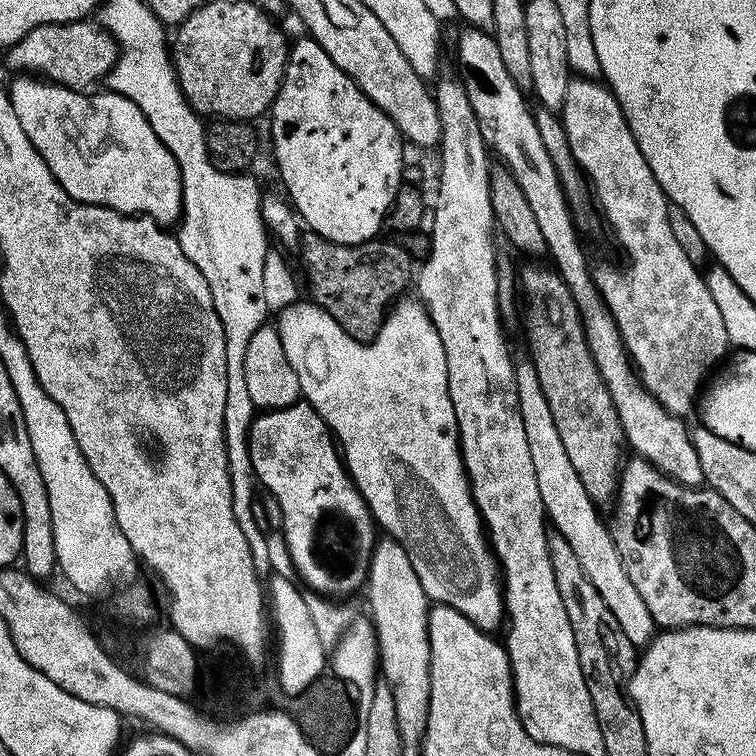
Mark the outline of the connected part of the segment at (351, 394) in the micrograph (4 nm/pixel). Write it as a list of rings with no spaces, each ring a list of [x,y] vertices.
[[[401,298],[389,307],[384,325],[373,340],[367,342],[350,338],[346,330],[333,316],[315,302],[297,302],[278,314],[278,327],[282,338],[282,350],[286,350],[286,358],[290,366],[294,366],[294,374],[298,374],[301,397],[308,403],[316,413],[327,422],[332,429],[335,439],[338,441],[339,451],[342,453],[344,466],[348,475],[356,483],[356,489],[362,494],[367,502],[368,509],[372,512],[372,519],[376,521],[381,529],[384,528],[391,539],[399,542],[406,550],[410,558],[410,566],[414,566],[414,574],[418,574],[418,582],[422,582],[422,590],[428,596],[429,601],[436,604],[445,604],[458,614],[466,614],[474,626],[482,631],[492,634],[495,628],[505,623],[504,615],[504,593],[502,591],[502,580],[498,575],[496,557],[493,556],[488,538],[484,530],[484,521],[480,519],[480,512],[476,509],[476,503],[472,501],[472,492],[468,489],[468,475],[464,469],[464,459],[460,457],[460,436],[456,433],[456,419],[454,418],[454,406],[450,402],[448,393],[448,371],[446,370],[446,350],[442,350],[442,338],[438,338],[438,330],[434,330],[432,319],[428,317],[428,311],[419,299]]]

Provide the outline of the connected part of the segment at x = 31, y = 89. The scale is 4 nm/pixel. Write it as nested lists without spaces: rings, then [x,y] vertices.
[[[24,74],[17,75],[15,78],[17,80],[8,88],[8,97],[14,106],[14,114],[18,114],[18,122],[22,122],[22,130],[26,130],[26,138],[30,138],[34,150],[38,150],[38,154],[42,154],[46,166],[50,166],[54,178],[64,187],[66,194],[70,194],[76,200],[81,200],[83,204],[97,204],[103,208],[112,208],[116,212],[124,212],[127,216],[149,216],[151,220],[161,226],[172,226],[179,221],[184,211],[184,187],[178,170],[178,162],[174,162],[174,154],[170,154],[170,150],[166,150],[166,146],[160,141],[158,134],[154,134],[146,114],[142,114],[142,110],[133,100],[111,90],[85,94],[64,88],[61,84],[51,83],[43,78],[29,78]]]

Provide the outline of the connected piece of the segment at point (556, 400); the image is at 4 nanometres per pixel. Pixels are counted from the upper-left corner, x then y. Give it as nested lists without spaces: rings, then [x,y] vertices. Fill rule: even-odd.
[[[528,262],[528,265],[524,269],[521,267],[518,272],[518,292],[522,300],[524,296],[524,332],[528,335],[529,352],[527,355],[538,370],[538,382],[542,382],[542,394],[546,394],[550,415],[554,417],[554,427],[562,438],[562,447],[565,448],[570,463],[574,470],[578,470],[578,478],[582,478],[582,486],[586,486],[586,494],[590,494],[590,498],[597,502],[611,501],[615,497],[622,471],[620,447],[623,449],[626,444],[624,428],[584,340],[580,311],[566,282],[555,267],[540,263],[544,262]]]

